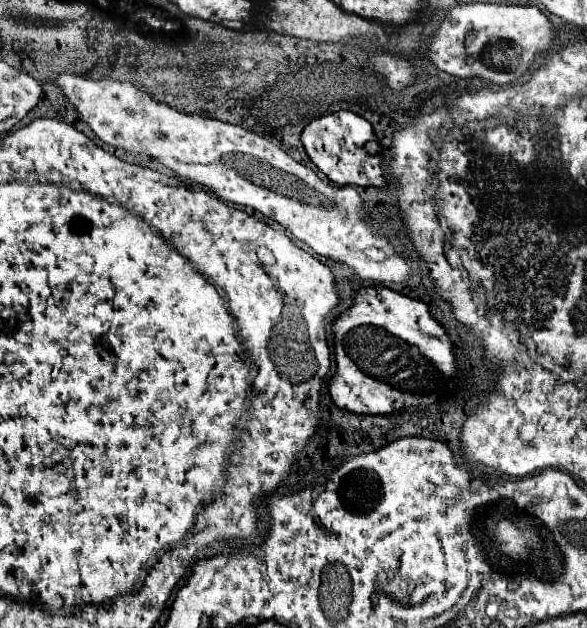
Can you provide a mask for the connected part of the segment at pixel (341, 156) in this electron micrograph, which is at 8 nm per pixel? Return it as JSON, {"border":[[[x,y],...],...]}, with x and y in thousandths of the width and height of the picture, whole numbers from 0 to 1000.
{"border":[[[574,177],[530,193],[516,212],[513,225],[526,253],[574,295],[608,295],[608,298],[656,298],[652,247],[649,231],[635,212],[635,202],[618,186],[598,177]]]}

